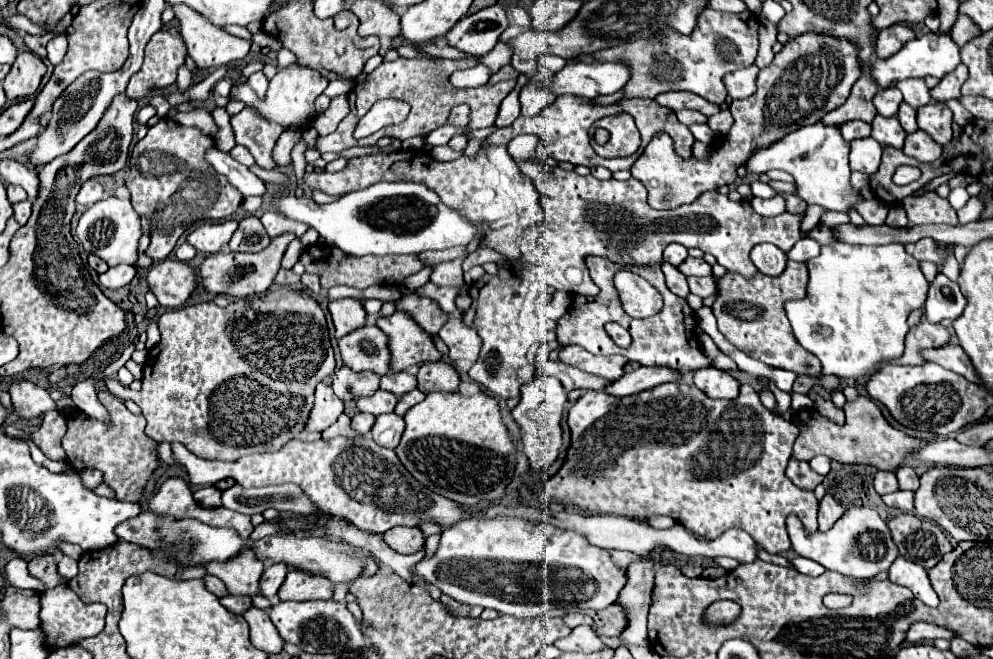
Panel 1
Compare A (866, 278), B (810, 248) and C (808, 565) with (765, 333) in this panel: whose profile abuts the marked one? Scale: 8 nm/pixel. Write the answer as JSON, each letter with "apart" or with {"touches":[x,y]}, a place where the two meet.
{"A":{"touches":[791,325]},"B":{"touches":[797,261]},"C":"apart"}

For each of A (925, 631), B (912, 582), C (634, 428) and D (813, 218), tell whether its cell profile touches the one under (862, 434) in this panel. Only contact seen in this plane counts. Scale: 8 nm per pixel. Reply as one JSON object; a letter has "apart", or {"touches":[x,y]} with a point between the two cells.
{"A":"apart","B":"apart","C":{"touches":[796,438]},"D":"apart"}

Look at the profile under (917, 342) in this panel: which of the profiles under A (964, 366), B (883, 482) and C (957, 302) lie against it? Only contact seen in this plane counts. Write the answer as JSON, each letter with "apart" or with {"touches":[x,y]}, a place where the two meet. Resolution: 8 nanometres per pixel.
{"A":{"touches":[931,347]},"B":"apart","C":{"touches":[929,319]}}

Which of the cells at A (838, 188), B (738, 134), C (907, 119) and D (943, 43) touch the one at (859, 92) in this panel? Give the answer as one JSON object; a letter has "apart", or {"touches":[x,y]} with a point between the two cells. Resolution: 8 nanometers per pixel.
{"A":{"touches":[826,124]},"B":{"touches":[844,102]},"C":"apart","D":{"touches":[874,80]}}

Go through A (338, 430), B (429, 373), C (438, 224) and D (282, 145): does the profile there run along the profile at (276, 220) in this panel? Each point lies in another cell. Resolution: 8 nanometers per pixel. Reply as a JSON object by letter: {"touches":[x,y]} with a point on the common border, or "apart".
{"A":"apart","B":"apart","C":{"touches":[291,218]},"D":"apart"}

